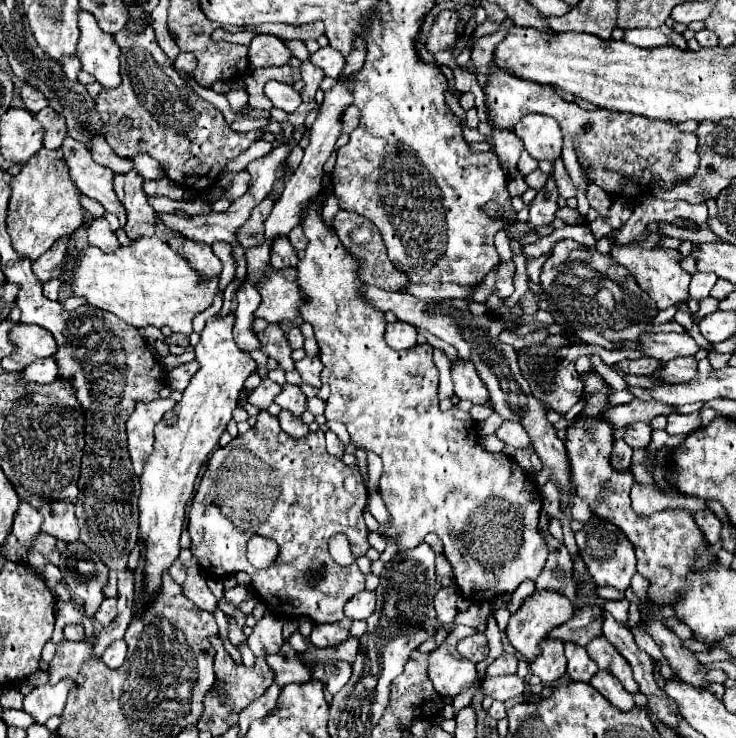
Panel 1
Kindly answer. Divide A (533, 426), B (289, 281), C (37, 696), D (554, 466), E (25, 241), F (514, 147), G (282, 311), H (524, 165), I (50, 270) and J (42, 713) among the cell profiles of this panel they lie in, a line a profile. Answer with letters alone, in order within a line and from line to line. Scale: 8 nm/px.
A D
B G
C J
E
F
H
I

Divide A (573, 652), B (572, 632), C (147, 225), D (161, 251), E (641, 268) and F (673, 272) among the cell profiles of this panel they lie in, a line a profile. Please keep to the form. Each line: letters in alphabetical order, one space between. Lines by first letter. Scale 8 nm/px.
A
B
C
D
E F

